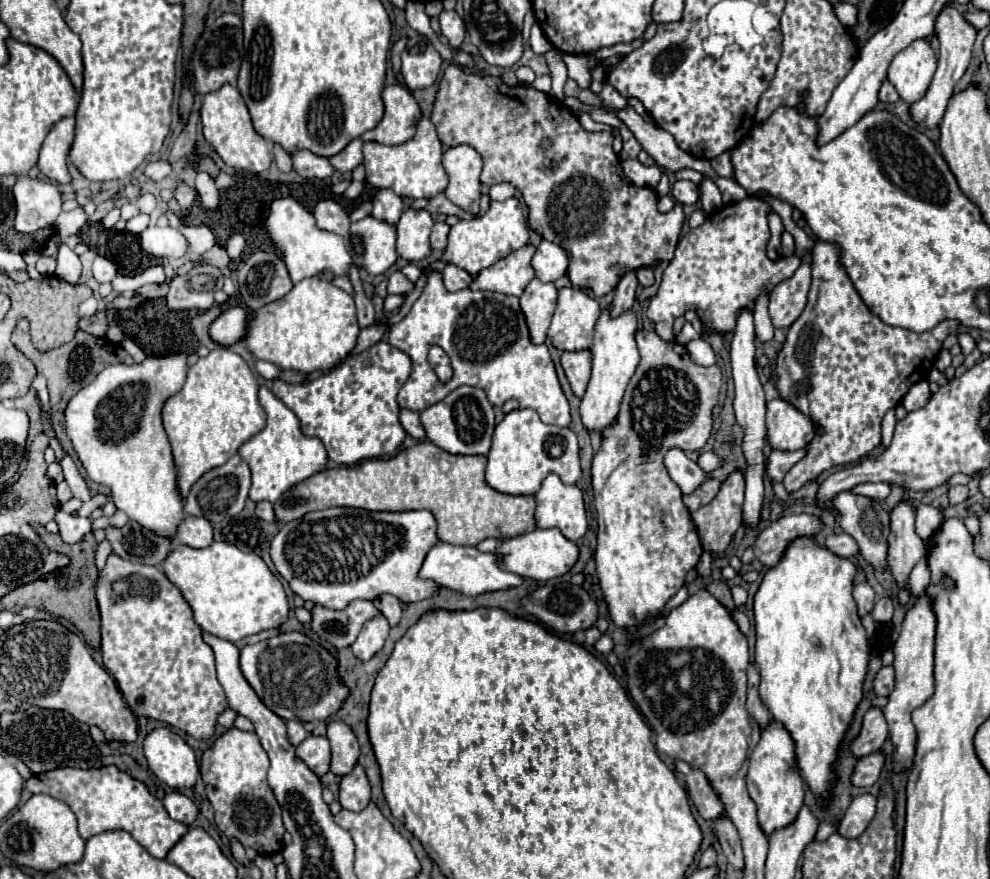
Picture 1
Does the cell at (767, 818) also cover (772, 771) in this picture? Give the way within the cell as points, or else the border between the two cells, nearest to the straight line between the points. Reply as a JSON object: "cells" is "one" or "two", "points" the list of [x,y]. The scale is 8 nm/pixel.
{"cells":"one","points":[[767,800],[774,783]]}

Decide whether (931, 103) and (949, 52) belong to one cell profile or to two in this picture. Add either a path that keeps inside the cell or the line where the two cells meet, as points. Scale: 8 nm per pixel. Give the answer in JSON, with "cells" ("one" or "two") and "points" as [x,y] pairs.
{"cells":"one","points":[[947,77]]}

